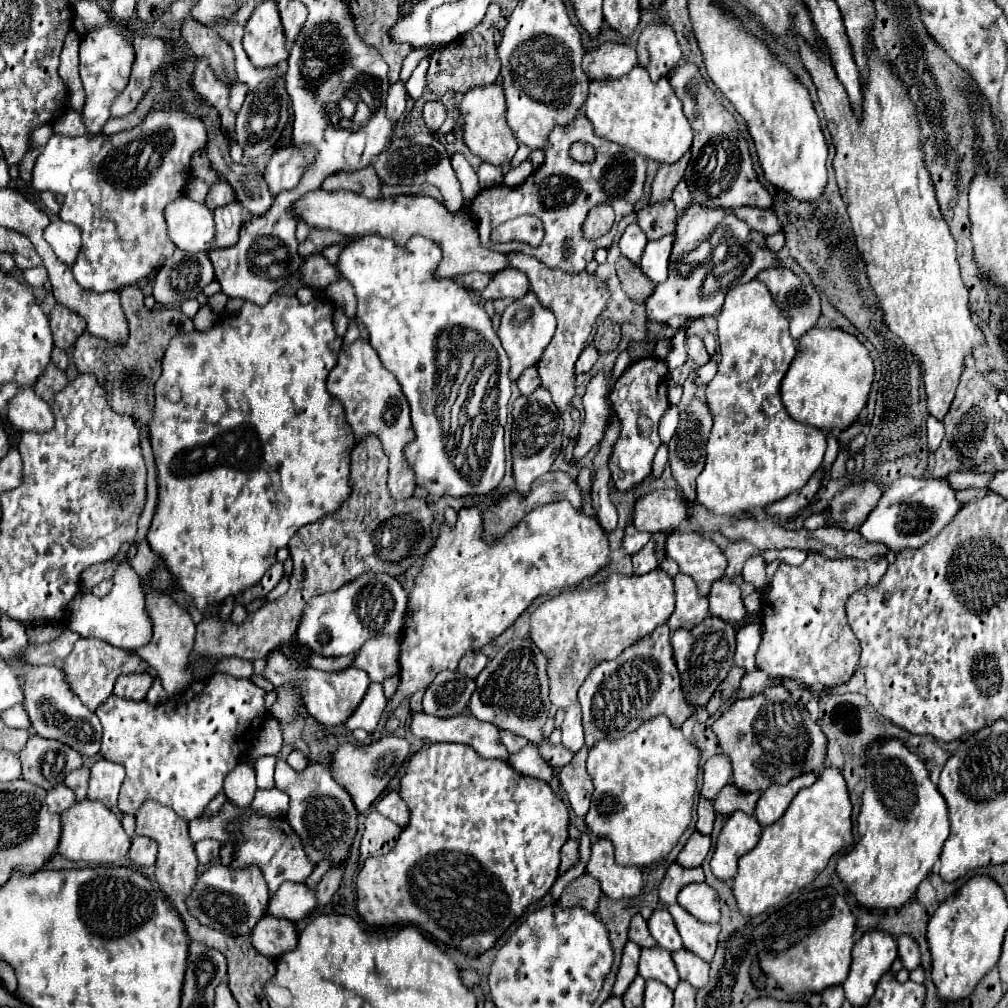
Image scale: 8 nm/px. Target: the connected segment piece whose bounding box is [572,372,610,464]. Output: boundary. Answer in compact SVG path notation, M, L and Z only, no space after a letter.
M598 372L592 378L592 382L588 384L588 390L582 398L586 416L584 416L584 422L580 424L572 464L580 462L592 446L598 446L598 442L604 436L604 428L608 424L608 414L610 414L610 404L608 404L610 402L610 384L608 382L610 382L610 374Z

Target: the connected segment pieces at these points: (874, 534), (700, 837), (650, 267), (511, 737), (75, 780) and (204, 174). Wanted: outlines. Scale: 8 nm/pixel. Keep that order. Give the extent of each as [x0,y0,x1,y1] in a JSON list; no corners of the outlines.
[[860,476,960,550],[676,832,710,868],[640,234,674,284],[500,730,528,754],[64,766,90,800],[192,148,216,184]]

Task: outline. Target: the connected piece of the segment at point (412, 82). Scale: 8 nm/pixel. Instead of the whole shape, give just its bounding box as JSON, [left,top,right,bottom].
[406,54,430,100]

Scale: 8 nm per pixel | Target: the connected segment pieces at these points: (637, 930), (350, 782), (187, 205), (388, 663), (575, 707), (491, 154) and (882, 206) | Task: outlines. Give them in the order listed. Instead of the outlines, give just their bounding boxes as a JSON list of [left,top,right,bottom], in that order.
[[628,914,656,948],[330,734,410,812],[164,196,216,254],[354,632,402,682],[530,568,674,752],[458,84,518,166],[798,40,986,420]]

